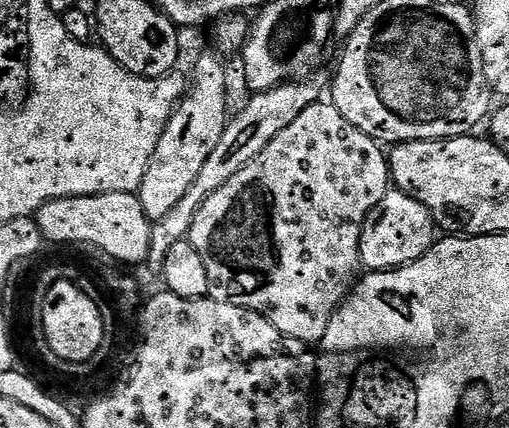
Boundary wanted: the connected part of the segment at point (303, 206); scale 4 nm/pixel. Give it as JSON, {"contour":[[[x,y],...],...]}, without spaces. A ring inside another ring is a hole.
{"contour":[[[319,102],[308,106],[292,126],[284,126],[268,146],[252,162],[248,162],[220,190],[206,196],[206,200],[196,210],[196,218],[190,227],[189,241],[192,246],[196,246],[196,254],[204,258],[204,270],[208,270],[208,286],[210,287],[209,299],[216,302],[224,302],[232,306],[244,306],[244,310],[252,310],[266,316],[281,326],[285,336],[291,336],[307,346],[321,345],[324,334],[328,330],[328,322],[334,317],[339,304],[346,299],[360,272],[360,234],[364,222],[368,218],[370,211],[386,197],[386,193],[391,191],[392,181],[390,179],[390,161],[383,145],[377,140],[373,140],[368,134],[356,130],[340,110],[334,108],[333,103]]]}

